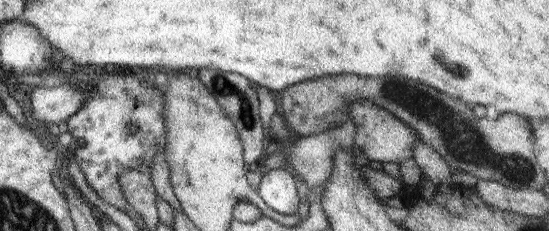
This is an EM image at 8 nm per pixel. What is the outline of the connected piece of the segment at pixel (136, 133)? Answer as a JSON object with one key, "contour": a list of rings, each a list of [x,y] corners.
{"contour":[[[92,74],[88,79],[93,82],[84,96],[81,108],[66,121],[66,131],[77,144],[72,155],[85,177],[87,186],[95,191],[101,200],[121,212],[132,212],[119,188],[118,177],[124,169],[148,173],[158,148],[163,148],[165,152],[164,96],[155,86],[133,76]]]}

